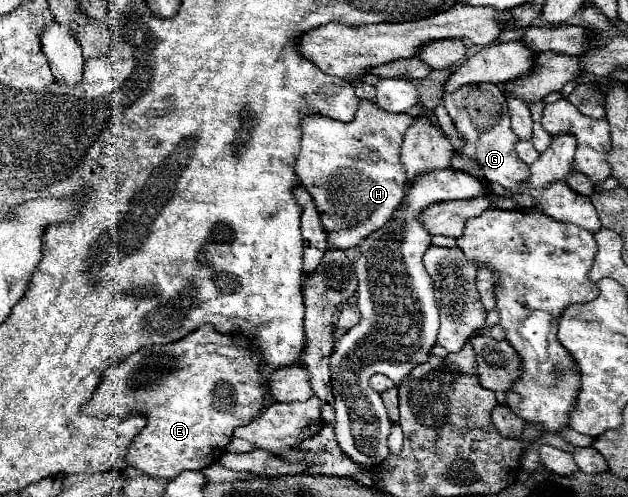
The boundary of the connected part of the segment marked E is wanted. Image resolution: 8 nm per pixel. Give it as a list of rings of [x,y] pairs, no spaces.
[[[208,323],[180,341],[166,345],[146,345],[118,365],[110,367],[94,391],[94,397],[82,405],[80,411],[88,417],[142,415],[146,419],[146,427],[132,439],[128,447],[128,465],[140,469],[148,477],[170,481],[182,471],[202,471],[206,465],[220,461],[234,429],[250,423],[256,415],[260,415],[264,407],[264,391],[260,381],[260,357],[250,351],[240,351],[232,343],[230,335],[218,333]]]

